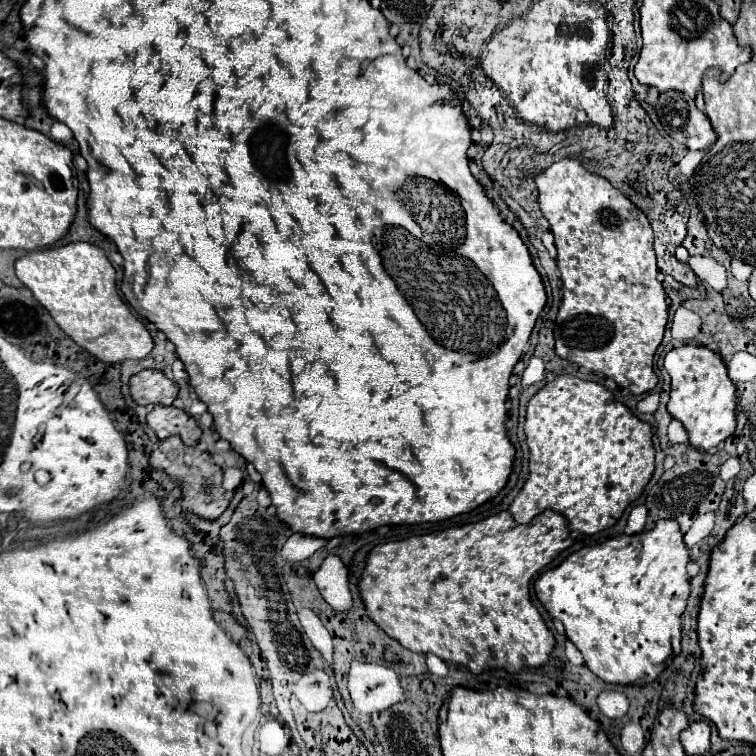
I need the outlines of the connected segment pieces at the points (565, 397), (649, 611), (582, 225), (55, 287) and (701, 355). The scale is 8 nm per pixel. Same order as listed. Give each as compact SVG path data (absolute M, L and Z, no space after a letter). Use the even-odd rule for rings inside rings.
M558 374L538 390L526 408L524 422L526 442L530 448L530 474L522 490L510 504L510 512L518 524L528 524L536 514L550 508L568 520L568 528L582 534L596 534L618 522L630 502L634 502L654 472L652 428L638 420L624 404L620 404L608 388L592 380L580 380L572 374Z
M660 520L656 522L656 526L648 532L640 532L640 534L620 534L616 538L610 538L602 544L596 544L596 546L584 546L576 552L572 552L568 558L562 560L562 564L558 564L556 568L552 570L546 570L538 576L538 580L534 582L534 590L536 590L536 596L538 600L542 602L542 606L548 610L548 614L552 618L558 618L562 624L564 624L564 630L566 630L566 636L568 640L574 642L574 646L582 652L584 656L584 662L586 666L604 682L608 684L636 684L636 682L652 682L668 664L670 658L674 658L678 652L680 652L680 616L686 608L686 600L688 600L688 594L690 594L690 588L688 588L688 574L686 574L686 564L690 560L690 552L682 540L682 532L680 528L676 526L676 522L672 520Z
M560 160L556 164L552 164L550 168L546 168L542 174L536 176L536 186L538 186L538 204L542 210L542 216L550 222L550 230L554 234L556 240L556 250L558 250L558 270L562 274L562 304L558 310L558 318L556 318L556 328L554 328L554 336L556 336L556 354L560 358L572 360L592 372L602 372L606 378L612 378L620 388L628 388L632 394L646 394L650 392L656 384L658 378L654 374L652 368L652 358L656 348L660 346L662 338L664 338L664 330L668 324L668 304L666 304L666 292L658 280L658 268L656 268L656 256L654 256L654 248L652 248L652 228L648 218L644 216L644 212L640 208L636 208L620 190L616 190L606 178L588 172L586 168L582 168L576 160Z
M72 242L58 248L34 250L16 260L16 276L32 290L34 298L52 314L56 324L98 360L110 364L130 358L140 360L152 352L152 336L118 296L116 270L102 248L90 242Z
M686 344L666 354L664 368L672 378L668 412L684 424L694 448L710 452L736 428L736 388L728 378L724 362L706 346Z

